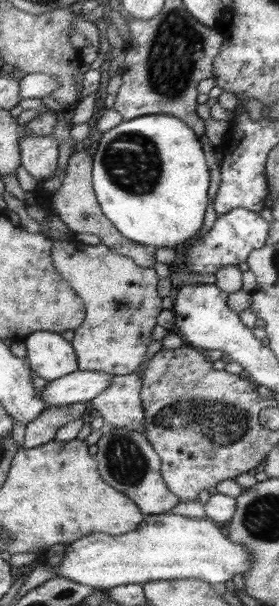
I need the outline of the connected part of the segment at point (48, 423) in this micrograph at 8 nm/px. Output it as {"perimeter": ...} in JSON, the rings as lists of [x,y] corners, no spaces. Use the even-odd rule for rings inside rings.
{"perimeter":[[[84,403],[45,408],[32,422],[26,424],[21,448],[34,448],[52,441],[60,426],[83,418],[85,412]]]}

